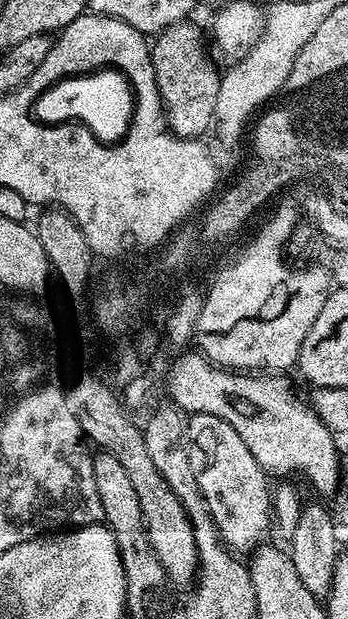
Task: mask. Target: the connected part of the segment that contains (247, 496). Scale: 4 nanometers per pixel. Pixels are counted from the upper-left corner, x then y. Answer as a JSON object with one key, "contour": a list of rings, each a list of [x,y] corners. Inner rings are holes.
{"contour":[[[193,414],[188,424],[191,467],[212,519],[229,549],[238,554],[249,553],[265,539],[264,534],[272,526],[274,511],[269,475],[226,420],[209,414]]]}

